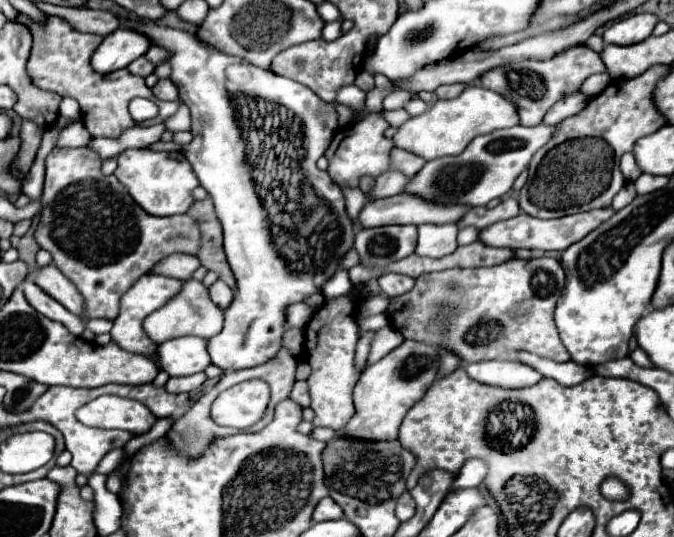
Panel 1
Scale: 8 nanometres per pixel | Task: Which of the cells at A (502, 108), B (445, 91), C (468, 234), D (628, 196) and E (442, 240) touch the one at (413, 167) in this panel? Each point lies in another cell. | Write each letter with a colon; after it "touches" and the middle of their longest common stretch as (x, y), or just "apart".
A: touches (412, 152)
B: apart
C: apart
D: apart
E: apart

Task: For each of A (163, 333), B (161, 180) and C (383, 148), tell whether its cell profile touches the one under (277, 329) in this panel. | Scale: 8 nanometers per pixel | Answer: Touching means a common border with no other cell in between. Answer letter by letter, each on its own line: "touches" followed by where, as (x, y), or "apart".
A: touches (222, 328)
B: touches (183, 156)
C: touches (332, 180)

